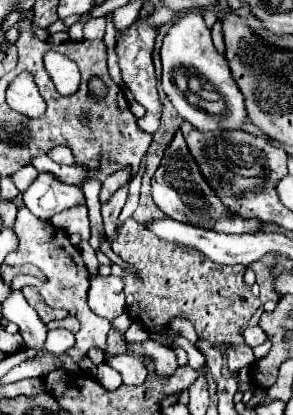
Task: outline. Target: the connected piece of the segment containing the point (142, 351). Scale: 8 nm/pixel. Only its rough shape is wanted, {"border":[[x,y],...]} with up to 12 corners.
{"border":[[152,339],[128,343],[128,353],[148,357],[156,375],[170,377],[178,369],[172,347]]}

